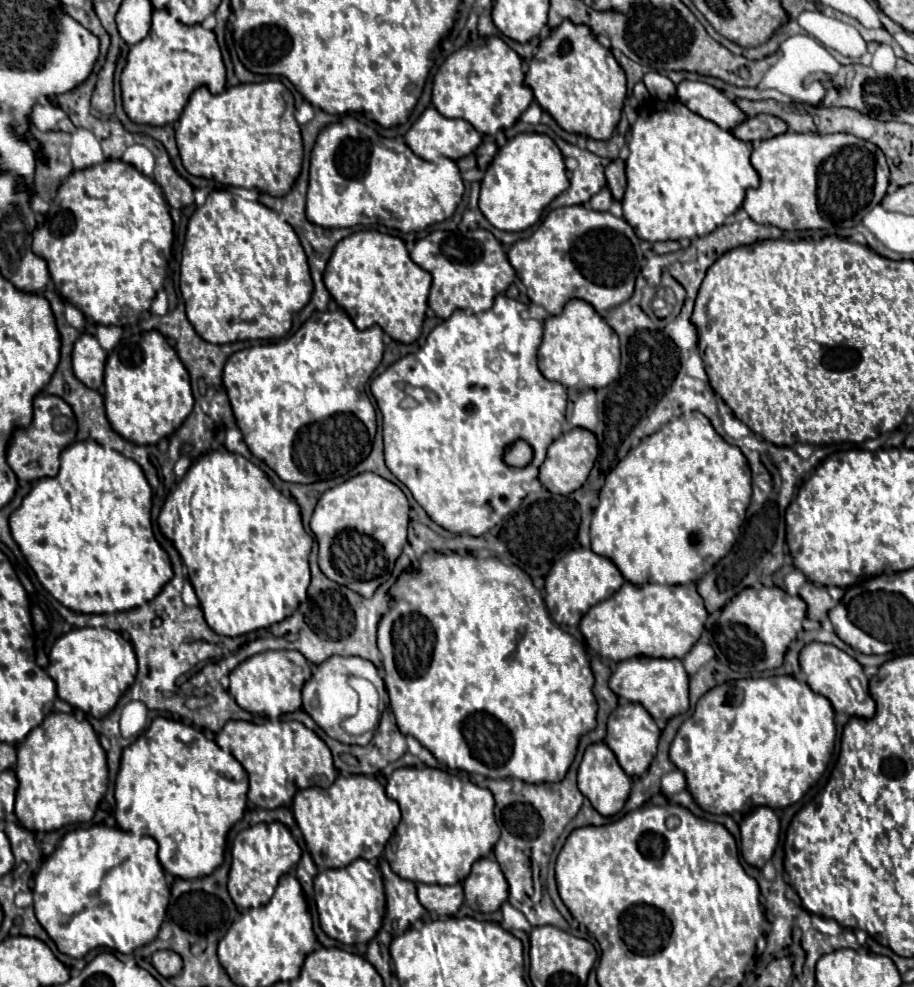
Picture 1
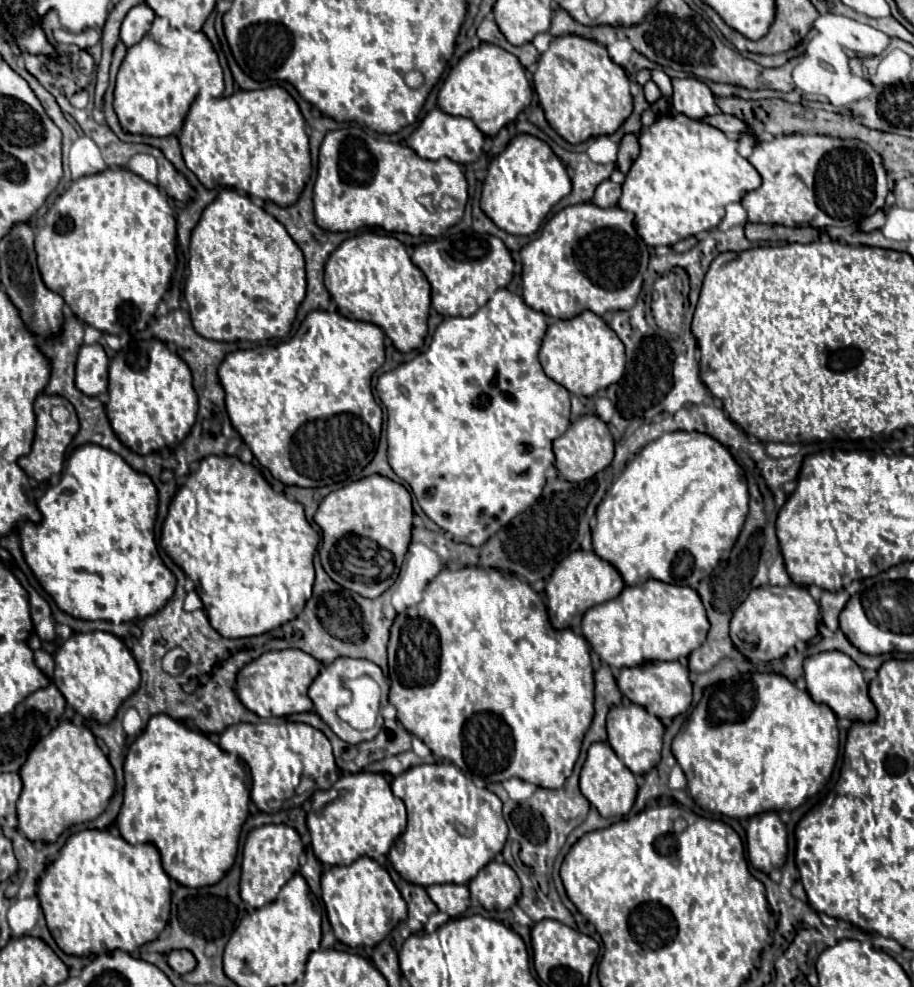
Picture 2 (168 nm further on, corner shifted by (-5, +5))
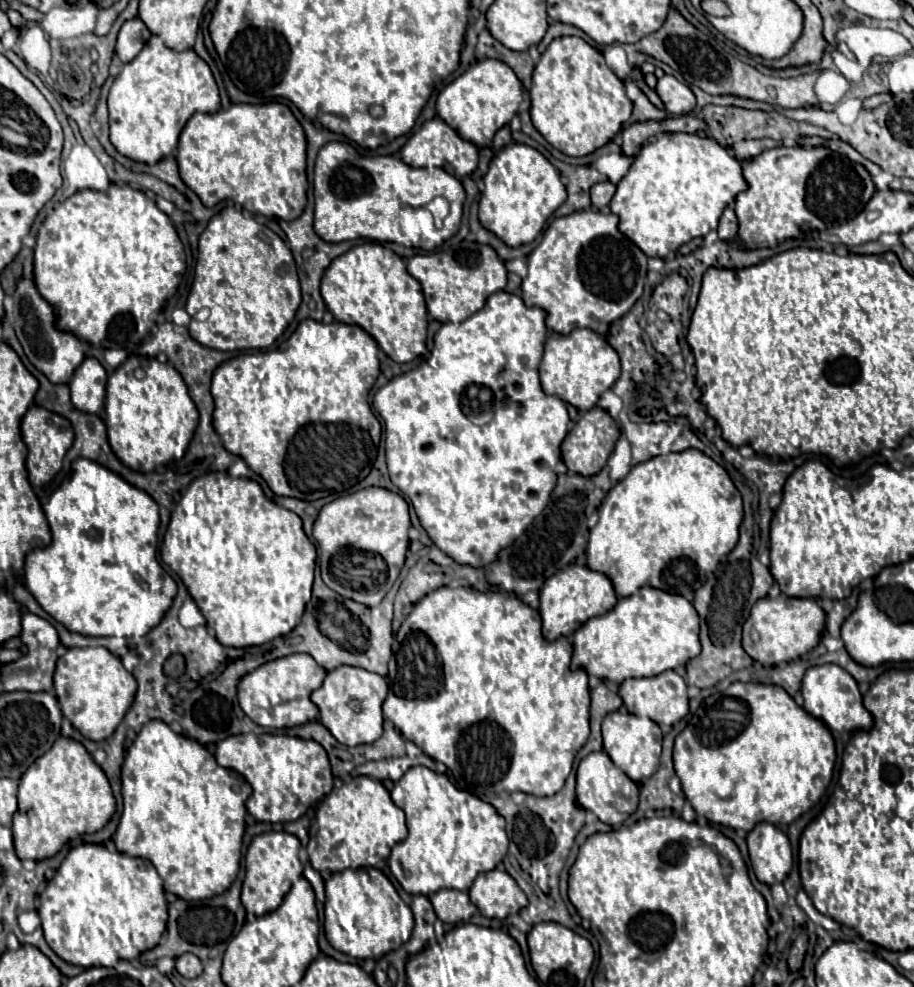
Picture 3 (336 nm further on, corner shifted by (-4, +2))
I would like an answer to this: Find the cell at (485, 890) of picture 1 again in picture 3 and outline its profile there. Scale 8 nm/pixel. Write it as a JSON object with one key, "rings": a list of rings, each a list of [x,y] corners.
{"rings":[[[490,870],[478,874],[468,890],[470,900],[486,918],[506,918],[518,914],[528,906],[526,894],[518,888],[516,880],[508,872]]]}

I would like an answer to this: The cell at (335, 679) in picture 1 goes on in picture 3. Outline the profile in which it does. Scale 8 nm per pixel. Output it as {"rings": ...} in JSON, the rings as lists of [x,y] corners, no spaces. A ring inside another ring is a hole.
{"rings":[[[340,666],[326,674],[324,684],[314,690],[312,702],[320,708],[320,722],[332,732],[332,736],[346,746],[358,746],[358,744],[370,744],[382,734],[382,702],[388,694],[388,684],[382,676],[368,672],[364,668],[354,666]],[[350,700],[358,700],[360,710],[356,712],[350,706]]]}

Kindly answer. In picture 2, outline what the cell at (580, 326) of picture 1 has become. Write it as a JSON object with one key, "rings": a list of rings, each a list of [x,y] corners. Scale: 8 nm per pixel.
{"rings":[[[583,311],[573,319],[557,319],[549,325],[539,351],[539,361],[543,371],[567,391],[591,397],[623,377],[625,347],[617,333],[599,315],[593,311]]]}

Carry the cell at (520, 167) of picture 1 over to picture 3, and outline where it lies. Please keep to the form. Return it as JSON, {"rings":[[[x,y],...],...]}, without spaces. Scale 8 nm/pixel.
{"rings":[[[512,142],[490,162],[490,168],[484,176],[484,192],[480,196],[478,218],[480,218],[480,224],[486,230],[492,230],[492,234],[496,234],[506,246],[516,248],[522,244],[530,244],[542,232],[548,218],[564,202],[564,198],[566,198],[566,188],[560,182],[558,170],[538,150],[534,150],[526,144]]]}

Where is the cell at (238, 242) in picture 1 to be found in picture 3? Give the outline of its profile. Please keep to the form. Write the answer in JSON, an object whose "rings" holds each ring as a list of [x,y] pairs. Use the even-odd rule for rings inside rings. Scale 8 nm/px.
{"rings":[[[228,206],[216,214],[198,244],[196,276],[186,302],[186,312],[192,316],[188,326],[190,336],[206,348],[224,352],[268,348],[284,332],[298,306],[300,282],[286,242],[236,206]],[[202,308],[210,314],[198,322],[196,314]]]}

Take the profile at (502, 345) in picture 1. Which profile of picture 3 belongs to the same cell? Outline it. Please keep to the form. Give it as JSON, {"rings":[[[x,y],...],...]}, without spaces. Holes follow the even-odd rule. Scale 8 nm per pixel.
{"rings":[[[504,290],[494,292],[486,298],[482,310],[478,310],[476,314],[472,314],[468,320],[460,322],[460,324],[442,324],[442,328],[436,332],[434,336],[434,350],[432,356],[422,362],[418,368],[390,380],[384,388],[380,388],[372,400],[376,412],[382,416],[384,424],[386,424],[386,464],[390,480],[394,486],[398,486],[398,490],[410,498],[422,528],[426,530],[426,534],[430,536],[430,540],[444,552],[448,554],[454,562],[458,564],[466,564],[466,566],[474,566],[474,568],[484,568],[492,562],[496,562],[498,552],[504,550],[504,546],[510,546],[520,534],[524,534],[524,530],[534,522],[534,518],[544,510],[544,506],[548,504],[548,498],[556,486],[556,472],[554,466],[560,460],[560,444],[568,434],[568,410],[566,404],[556,398],[556,396],[548,396],[542,392],[540,386],[540,378],[538,378],[538,364],[542,360],[542,352],[544,352],[544,342],[546,342],[546,314],[540,308],[530,308],[522,302],[520,296],[516,294],[508,294]],[[474,390],[478,390],[478,394],[482,396],[482,392],[492,392],[492,398],[476,398]]]}

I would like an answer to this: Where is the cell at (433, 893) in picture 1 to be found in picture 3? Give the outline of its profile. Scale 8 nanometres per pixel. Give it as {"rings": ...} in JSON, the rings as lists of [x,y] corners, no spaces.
{"rings":[[[438,890],[430,896],[436,916],[446,924],[460,924],[472,918],[476,906],[470,902],[466,892],[460,890]]]}

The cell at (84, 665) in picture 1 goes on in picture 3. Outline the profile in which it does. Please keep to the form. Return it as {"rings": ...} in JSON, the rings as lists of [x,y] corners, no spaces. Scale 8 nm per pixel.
{"rings":[[[68,648],[56,664],[54,688],[58,704],[72,726],[80,730],[84,738],[102,742],[112,736],[122,722],[134,700],[138,684],[134,676],[122,666],[120,658],[110,654],[106,648]]]}

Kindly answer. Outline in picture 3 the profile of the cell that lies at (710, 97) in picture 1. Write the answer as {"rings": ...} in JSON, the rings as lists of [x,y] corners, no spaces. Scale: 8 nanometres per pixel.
{"rings":[[[664,76],[658,80],[654,92],[660,96],[664,108],[674,116],[692,112],[696,106],[696,98],[688,86],[678,82],[674,76]]]}

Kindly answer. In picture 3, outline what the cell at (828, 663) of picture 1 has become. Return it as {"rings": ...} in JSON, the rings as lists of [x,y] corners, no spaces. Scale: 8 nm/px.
{"rings":[[[822,664],[806,670],[802,680],[802,696],[804,696],[804,710],[824,722],[830,730],[836,732],[850,732],[850,730],[870,730],[872,716],[862,704],[862,696],[858,690],[856,680],[836,664]]]}

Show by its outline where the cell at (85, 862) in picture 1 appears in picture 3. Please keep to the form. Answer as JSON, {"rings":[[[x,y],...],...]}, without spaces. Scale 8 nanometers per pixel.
{"rings":[[[80,844],[70,850],[54,878],[40,896],[40,920],[48,946],[68,964],[92,968],[108,966],[108,962],[138,959],[142,952],[152,950],[166,930],[168,904],[164,898],[162,880],[156,868],[144,858],[126,858],[120,852],[110,852],[102,844]]]}

